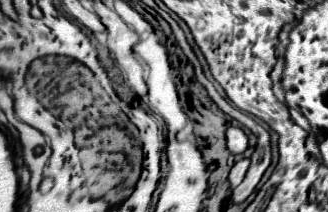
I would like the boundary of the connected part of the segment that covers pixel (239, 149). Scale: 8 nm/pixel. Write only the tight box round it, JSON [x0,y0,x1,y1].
[225,127,247,155]

